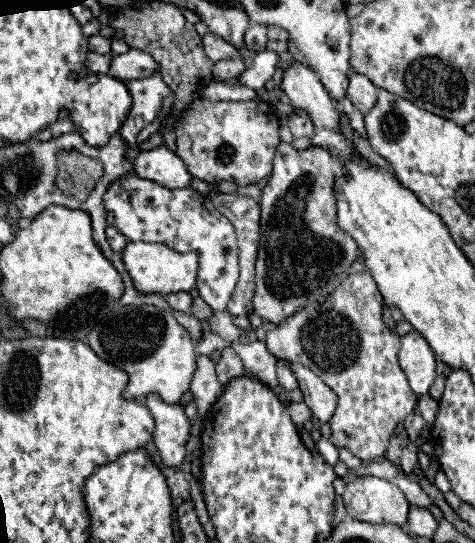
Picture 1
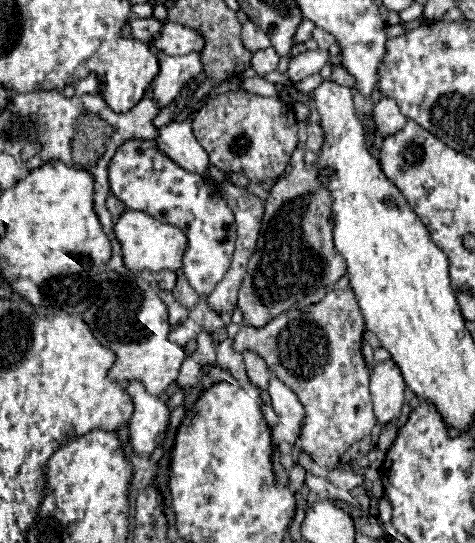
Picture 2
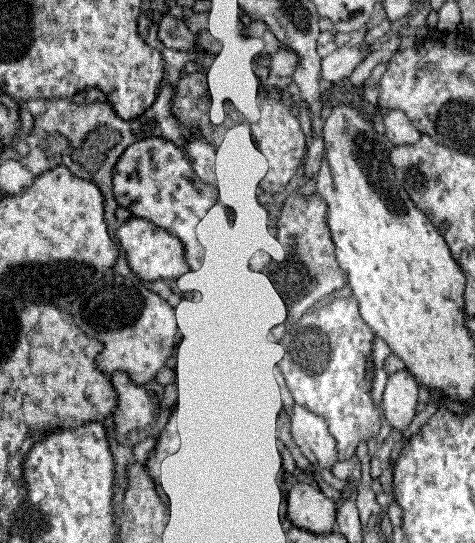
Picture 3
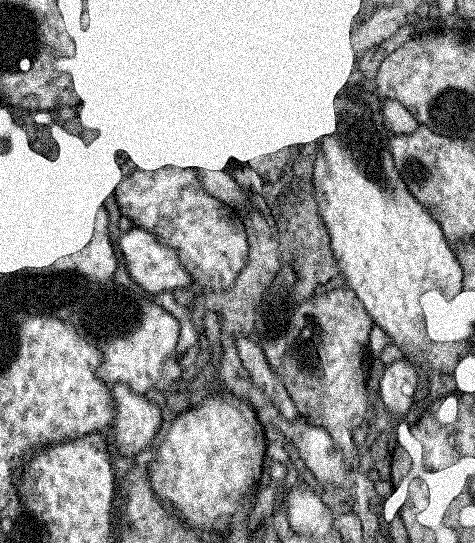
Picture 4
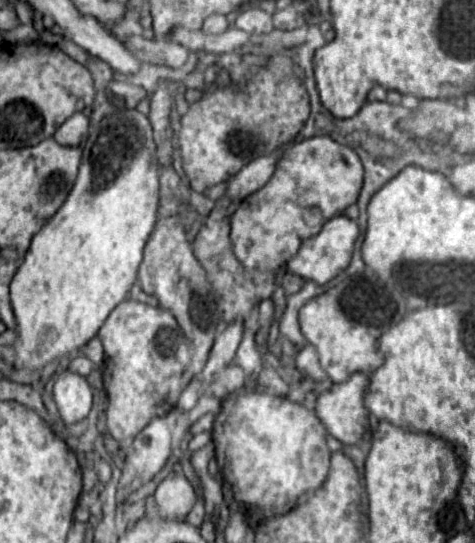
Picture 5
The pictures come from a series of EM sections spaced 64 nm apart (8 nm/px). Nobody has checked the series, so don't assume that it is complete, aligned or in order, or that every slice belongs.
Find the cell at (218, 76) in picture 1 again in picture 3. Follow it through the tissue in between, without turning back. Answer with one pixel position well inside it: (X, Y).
(282, 65)

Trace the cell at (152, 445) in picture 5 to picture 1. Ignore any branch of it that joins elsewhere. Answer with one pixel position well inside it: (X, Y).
(322, 400)

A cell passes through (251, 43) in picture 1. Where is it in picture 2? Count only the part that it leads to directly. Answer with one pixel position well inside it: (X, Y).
(305, 30)

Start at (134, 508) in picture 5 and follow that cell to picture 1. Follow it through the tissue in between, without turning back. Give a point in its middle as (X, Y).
(420, 520)

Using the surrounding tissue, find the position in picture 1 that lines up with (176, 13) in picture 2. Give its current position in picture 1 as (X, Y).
(133, 38)

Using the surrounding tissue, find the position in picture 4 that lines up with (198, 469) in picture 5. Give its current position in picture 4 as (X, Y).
(279, 480)

